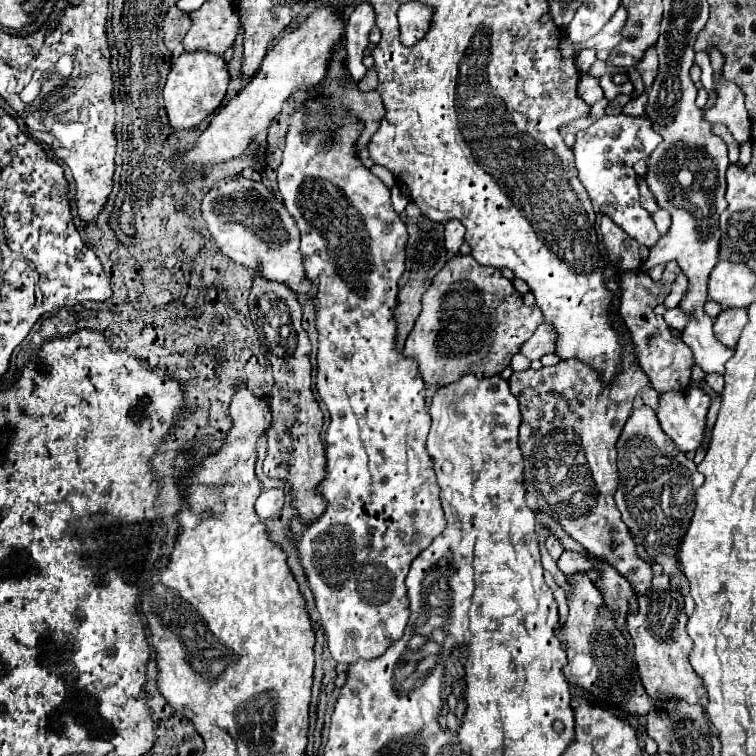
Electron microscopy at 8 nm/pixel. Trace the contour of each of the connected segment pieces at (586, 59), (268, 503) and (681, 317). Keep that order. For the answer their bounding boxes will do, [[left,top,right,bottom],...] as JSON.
[[576,48,596,72],[256,488,284,520],[664,308,688,330]]

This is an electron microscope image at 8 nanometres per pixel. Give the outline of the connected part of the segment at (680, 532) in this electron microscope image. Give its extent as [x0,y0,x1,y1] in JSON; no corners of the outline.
[614,406,704,594]

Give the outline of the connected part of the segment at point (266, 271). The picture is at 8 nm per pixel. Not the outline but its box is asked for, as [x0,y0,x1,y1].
[200,176,318,298]

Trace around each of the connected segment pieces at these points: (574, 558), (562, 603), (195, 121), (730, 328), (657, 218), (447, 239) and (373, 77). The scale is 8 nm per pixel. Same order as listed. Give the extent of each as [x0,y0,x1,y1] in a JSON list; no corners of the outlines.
[[558,552,590,576],[544,571,569,626],[164,52,228,130],[714,308,748,348],[652,210,670,236],[444,220,464,258],[358,69,378,92]]

